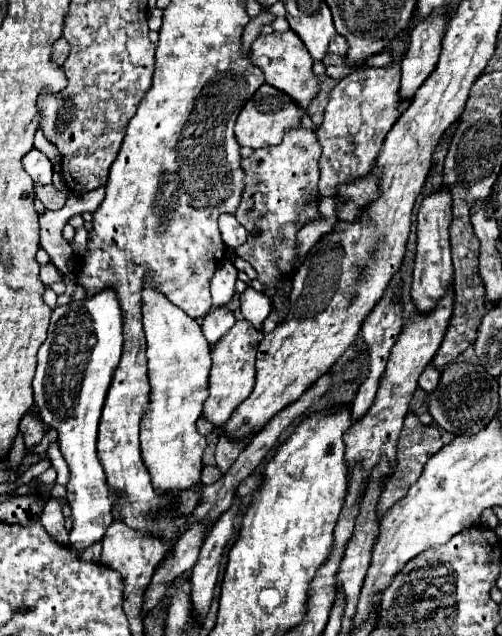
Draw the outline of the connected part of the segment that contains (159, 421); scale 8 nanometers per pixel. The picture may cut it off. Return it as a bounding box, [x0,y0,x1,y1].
[140,278,212,494]

